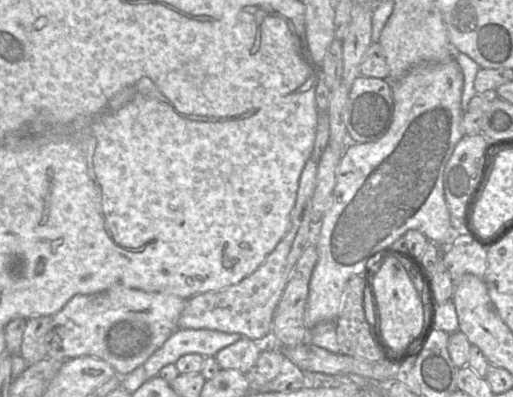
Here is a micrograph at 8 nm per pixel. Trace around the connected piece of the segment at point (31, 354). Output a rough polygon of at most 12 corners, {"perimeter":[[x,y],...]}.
{"perimeter":[[52,316],[27,320],[19,354],[27,366],[47,357]]}

